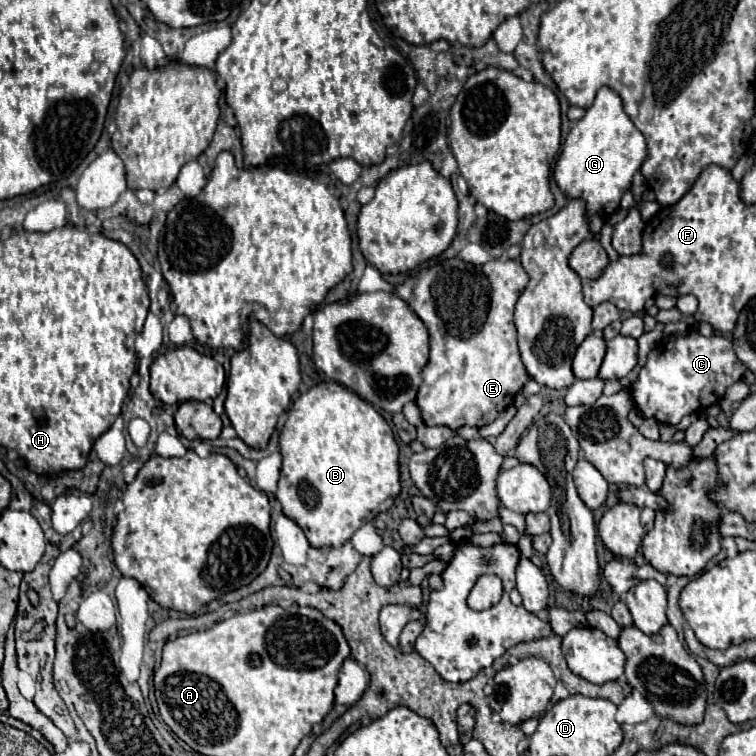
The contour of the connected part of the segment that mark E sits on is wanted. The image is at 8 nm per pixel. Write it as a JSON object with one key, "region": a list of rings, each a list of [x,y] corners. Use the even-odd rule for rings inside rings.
{"region":[[[452,258],[422,270],[402,286],[394,288],[394,294],[410,304],[430,332],[430,360],[422,370],[422,388],[416,396],[416,404],[428,426],[448,426],[458,430],[460,426],[490,424],[530,380],[520,360],[514,328],[514,304],[518,294],[526,288],[526,282],[528,274],[518,260],[488,260],[482,266],[470,266],[460,258]]]}

